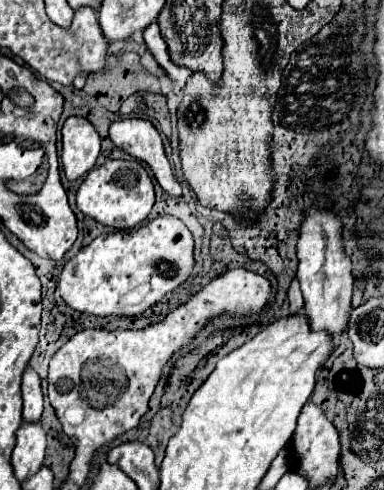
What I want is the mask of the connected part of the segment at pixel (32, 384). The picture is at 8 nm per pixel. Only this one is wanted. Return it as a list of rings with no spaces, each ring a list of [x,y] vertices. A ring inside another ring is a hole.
[[[26,367],[24,375],[22,375],[22,397],[24,397],[24,419],[40,421],[42,389],[40,389],[40,377],[32,367]]]

